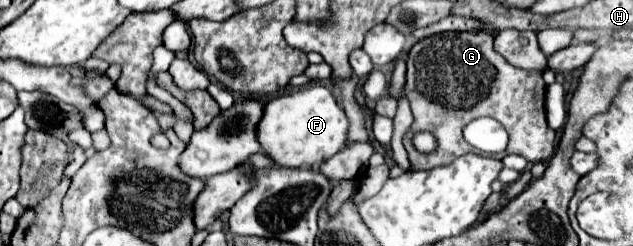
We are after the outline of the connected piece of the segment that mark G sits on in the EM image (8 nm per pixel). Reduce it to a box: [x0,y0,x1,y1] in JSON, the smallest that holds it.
[404,32,556,170]

